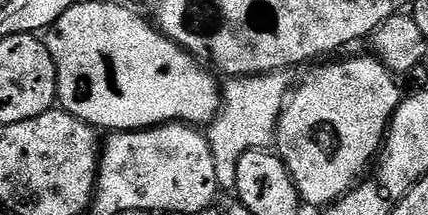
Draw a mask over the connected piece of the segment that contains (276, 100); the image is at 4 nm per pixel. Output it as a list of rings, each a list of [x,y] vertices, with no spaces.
[[[285,72],[276,74],[249,74],[246,78],[229,78],[221,86],[221,106],[213,121],[208,123],[207,137],[211,144],[211,156],[215,156],[215,176],[222,191],[236,191],[235,172],[239,156],[252,150],[272,147],[277,133],[277,121],[291,90],[290,75]]]

